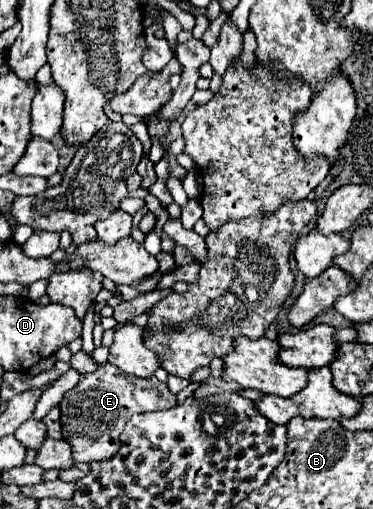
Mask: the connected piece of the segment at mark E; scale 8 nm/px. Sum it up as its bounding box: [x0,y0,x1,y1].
[59,362,175,462]

